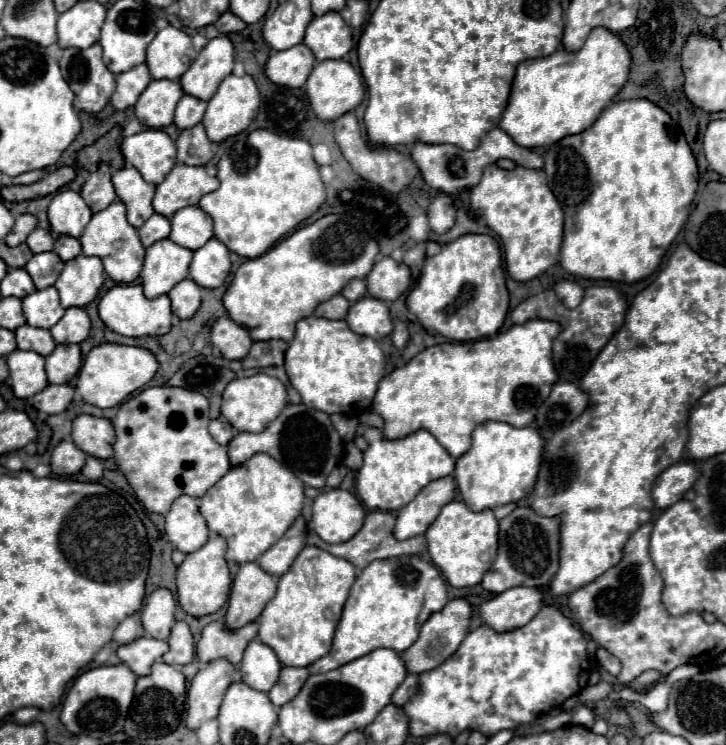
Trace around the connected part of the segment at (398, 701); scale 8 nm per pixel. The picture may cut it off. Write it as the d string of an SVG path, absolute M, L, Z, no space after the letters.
M408 673L408 677L404 679L404 683L396 689L396 693L392 695L392 703L394 705L404 705L404 703L408 703L408 699L410 699L410 689L414 687L414 683L418 683L418 675L416 673Z

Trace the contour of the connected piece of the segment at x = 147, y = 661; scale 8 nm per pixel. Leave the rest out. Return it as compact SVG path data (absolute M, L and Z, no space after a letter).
M140 637L128 645L118 649L118 657L136 673L148 675L154 661L158 661L168 651L166 641L158 641L154 637Z

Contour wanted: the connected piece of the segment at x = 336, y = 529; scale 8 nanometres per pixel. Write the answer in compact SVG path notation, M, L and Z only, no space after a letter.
M326 489L312 505L314 531L326 543L344 543L352 539L364 523L362 503L344 489Z

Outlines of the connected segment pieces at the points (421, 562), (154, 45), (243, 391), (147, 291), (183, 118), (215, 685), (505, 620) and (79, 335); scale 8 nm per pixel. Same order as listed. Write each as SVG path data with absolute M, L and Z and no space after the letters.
M404 555L392 559L372 561L356 577L350 597L344 605L342 619L336 627L332 649L326 657L318 659L308 667L310 675L338 669L340 665L354 661L378 647L394 649L396 653L406 651L418 637L420 625L448 601L446 583L434 563L418 557Z
M172 25L158 31L146 51L146 65L154 79L180 79L194 59L190 37Z
M258 373L252 377L238 377L234 381L228 383L228 387L224 389L222 395L222 415L232 423L234 429L238 431L250 431L250 433L260 433L270 421L274 421L282 409L286 407L288 395L286 395L286 387L270 375Z
M170 239L158 241L146 249L144 267L140 273L144 295L148 299L166 295L176 283L188 277L192 251L176 245Z
M184 95L176 107L176 117L174 117L176 127L182 131L182 129L190 129L190 127L198 125L204 117L206 105L208 105L206 101L200 101L192 95Z
M210 661L204 665L188 687L188 717L186 723L190 729L198 729L204 721L214 719L218 715L220 703L228 685L234 681L236 665L230 661Z
M512 587L480 607L480 619L494 631L524 627L542 609L542 591Z
M70 307L50 333L56 343L82 343L90 333L90 319L82 307Z

